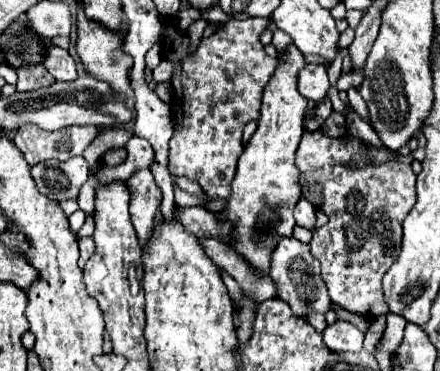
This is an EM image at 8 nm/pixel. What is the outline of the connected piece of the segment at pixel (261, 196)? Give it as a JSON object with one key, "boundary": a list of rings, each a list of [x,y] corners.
{"boundary":[[[295,43],[277,53],[277,69],[263,89],[257,131],[239,157],[237,175],[231,183],[231,197],[219,215],[221,219],[235,223],[239,243],[235,245],[231,241],[231,245],[259,271],[269,271],[267,259],[271,255],[271,247],[275,247],[281,237],[293,235],[295,227],[293,207],[301,199],[295,171],[295,151],[303,137],[303,119],[307,111],[307,99],[297,91],[297,75],[305,65],[307,61]]]}

